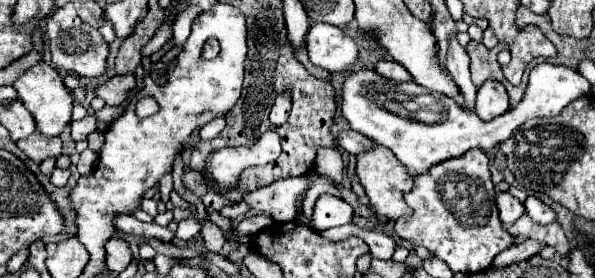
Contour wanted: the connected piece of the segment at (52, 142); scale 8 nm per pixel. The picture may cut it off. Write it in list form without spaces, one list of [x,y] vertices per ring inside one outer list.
[[[33,132],[29,138],[17,142],[19,150],[27,154],[29,160],[41,164],[45,158],[61,156],[61,138],[41,138],[41,134]]]

